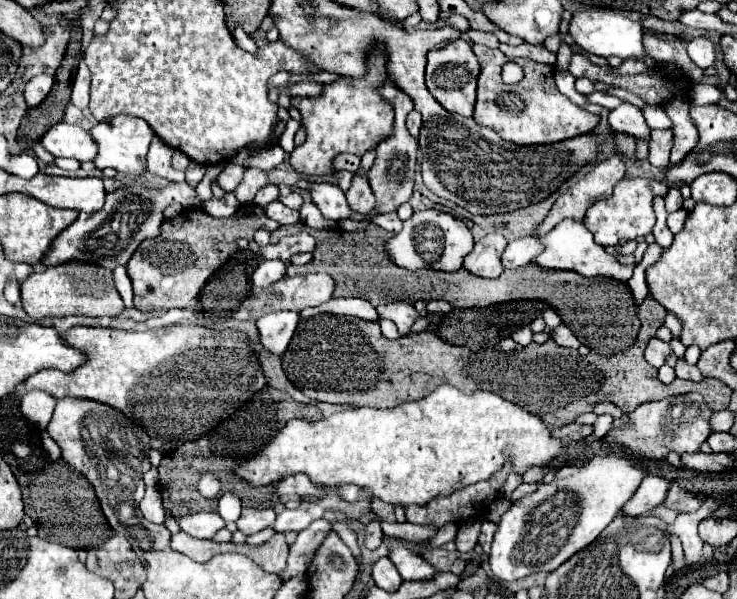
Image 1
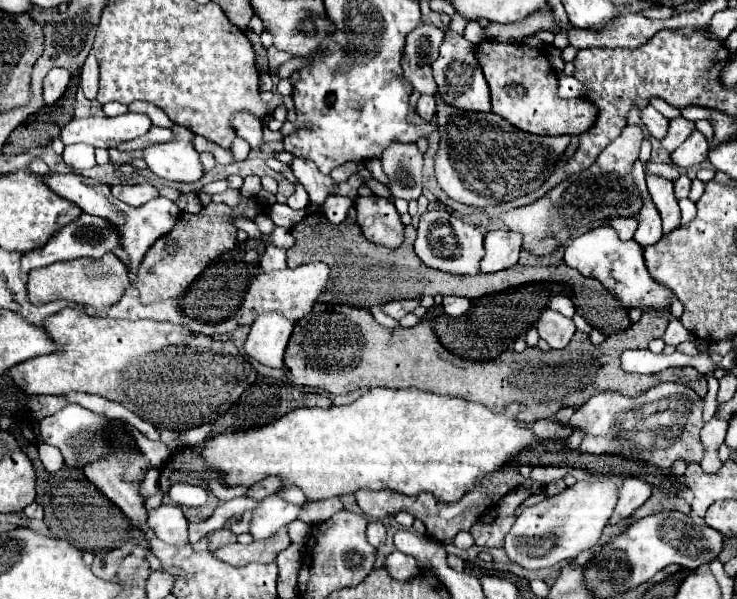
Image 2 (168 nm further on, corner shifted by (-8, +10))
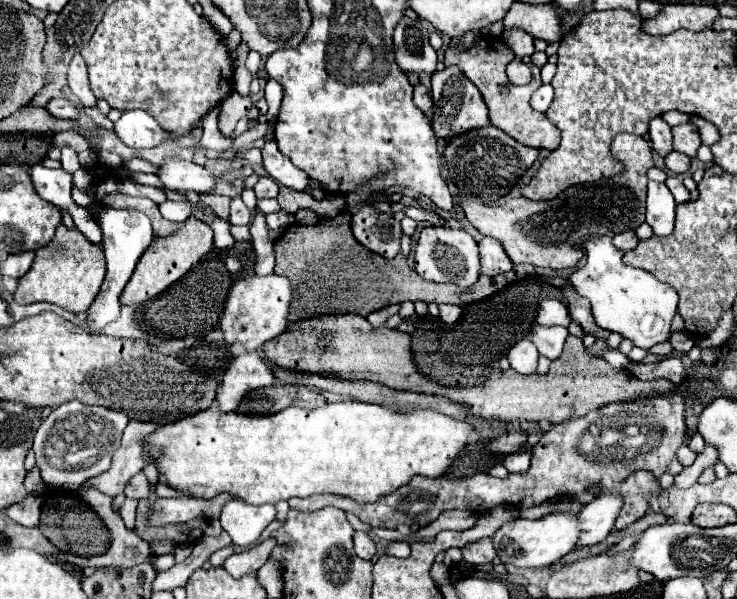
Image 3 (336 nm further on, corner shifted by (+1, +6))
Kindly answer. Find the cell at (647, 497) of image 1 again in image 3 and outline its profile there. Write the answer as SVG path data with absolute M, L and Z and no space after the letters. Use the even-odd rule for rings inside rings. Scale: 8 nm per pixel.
M598 496L594 502L586 504L578 514L580 538L576 542L576 548L594 546L602 542L610 534L620 514L620 508L622 508L620 496Z

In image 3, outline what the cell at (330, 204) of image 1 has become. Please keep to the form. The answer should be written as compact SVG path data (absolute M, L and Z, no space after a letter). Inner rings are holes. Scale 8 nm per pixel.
M268 140L262 148L262 166L266 168L268 176L280 182L282 186L300 192L308 186L308 176L304 176L304 172L300 172L284 154L280 154L274 140Z

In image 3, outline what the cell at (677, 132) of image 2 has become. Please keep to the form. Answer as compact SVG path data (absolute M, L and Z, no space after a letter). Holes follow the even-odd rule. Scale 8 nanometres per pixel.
M692 122L674 126L674 128L672 128L672 136L674 136L674 150L684 152L684 154L690 156L690 158L694 158L696 152L698 152L698 148L702 146L698 128L696 128Z

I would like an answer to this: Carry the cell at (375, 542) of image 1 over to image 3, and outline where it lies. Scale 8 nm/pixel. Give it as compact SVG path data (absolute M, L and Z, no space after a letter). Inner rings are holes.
M356 532L354 534L354 550L356 550L356 556L358 558L364 558L364 560L372 560L374 556L374 542L370 540L370 536L366 532Z

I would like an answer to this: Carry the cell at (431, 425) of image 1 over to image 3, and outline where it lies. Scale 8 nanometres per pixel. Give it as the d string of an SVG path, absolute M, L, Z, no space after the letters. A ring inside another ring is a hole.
M212 402L210 408L198 414L160 426L146 436L144 444L158 472L166 476L166 486L198 498L214 498L228 492L248 504L276 504L292 496L308 498L314 494L336 494L356 502L376 502L408 484L416 474L430 478L442 476L472 434L474 428L470 424L448 420L448 416L440 412L414 410L412 414L398 414L366 402L336 402L314 410L288 406L272 416L224 414L218 410L216 402Z

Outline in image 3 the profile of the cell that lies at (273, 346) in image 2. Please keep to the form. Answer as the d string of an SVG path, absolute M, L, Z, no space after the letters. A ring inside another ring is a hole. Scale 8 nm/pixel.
M262 350L240 354L232 360L224 374L222 384L216 390L216 402L222 412L232 412L238 408L242 398L256 388L272 386L274 376L268 368Z

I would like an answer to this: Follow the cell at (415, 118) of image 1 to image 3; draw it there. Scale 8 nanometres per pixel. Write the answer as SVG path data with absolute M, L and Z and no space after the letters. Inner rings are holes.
M416 84L414 86L414 104L422 110L422 112L428 112L432 108L432 100L430 100L430 90L424 86L424 84Z

